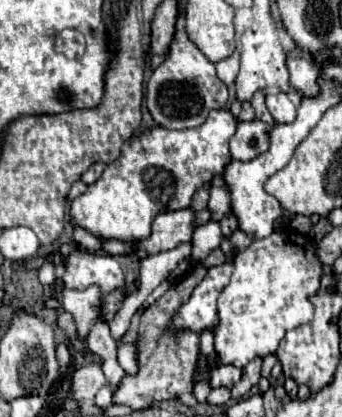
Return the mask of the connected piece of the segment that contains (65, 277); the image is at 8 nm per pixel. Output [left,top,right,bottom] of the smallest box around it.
[55,250,125,294]

